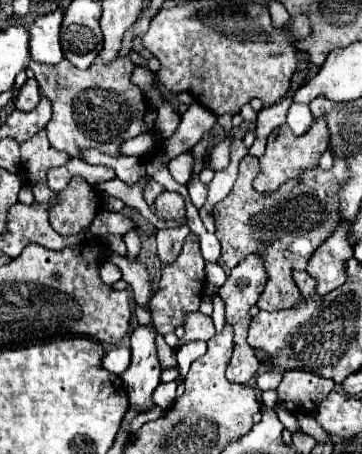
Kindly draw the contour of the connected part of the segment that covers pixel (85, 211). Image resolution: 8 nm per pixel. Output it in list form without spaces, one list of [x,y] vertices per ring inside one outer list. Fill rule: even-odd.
[[[73,178],[69,186],[63,188],[63,196],[59,196],[59,200],[61,202],[49,212],[49,222],[55,232],[65,236],[87,230],[101,204],[93,186],[81,178]]]

